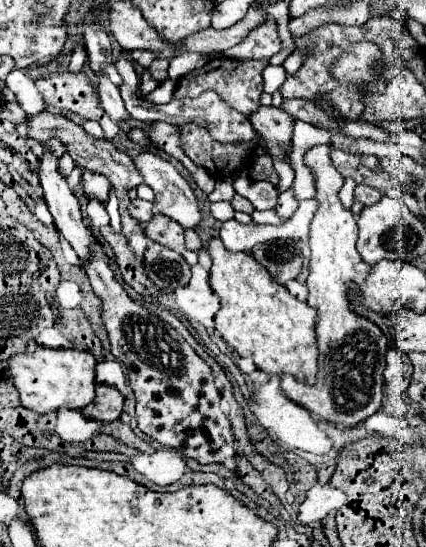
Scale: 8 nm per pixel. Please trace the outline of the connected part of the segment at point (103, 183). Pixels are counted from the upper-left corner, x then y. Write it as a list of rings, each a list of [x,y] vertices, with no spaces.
[[[85,171],[81,183],[83,183],[83,191],[85,191],[85,195],[87,195],[89,199],[97,199],[97,201],[101,201],[101,203],[107,203],[109,191],[111,191],[111,183],[109,183],[103,175]]]

